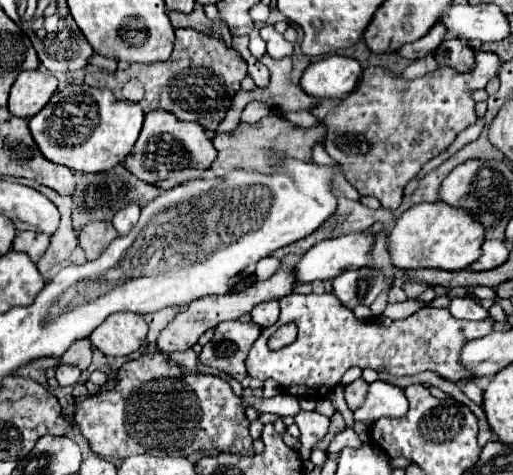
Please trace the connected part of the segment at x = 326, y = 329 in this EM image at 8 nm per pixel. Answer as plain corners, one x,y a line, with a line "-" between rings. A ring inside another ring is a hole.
291,293
279,299
279,305
279,325
271,325
261,331
261,337
247,355
247,373
261,381
275,379
285,393
315,401
325,399
331,389
339,385
343,373
349,367
369,367
399,377
433,371
453,383
471,379
473,373
459,363
459,353
465,343
491,333
495,323
491,317
483,321
463,321
455,319
449,309
423,307
407,319
399,319
387,327
381,327
371,319
359,321
353,311
343,307
333,293
-
285,323
295,323
299,327
297,339
279,351
269,349
267,339

